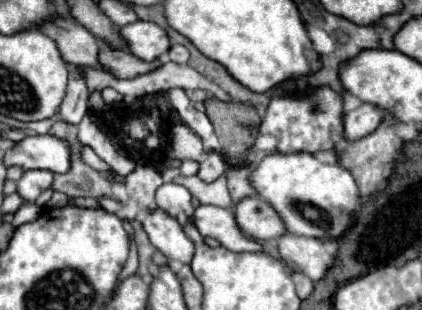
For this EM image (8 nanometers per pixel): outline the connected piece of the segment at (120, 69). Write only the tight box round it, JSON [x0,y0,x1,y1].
[98,44,164,80]

